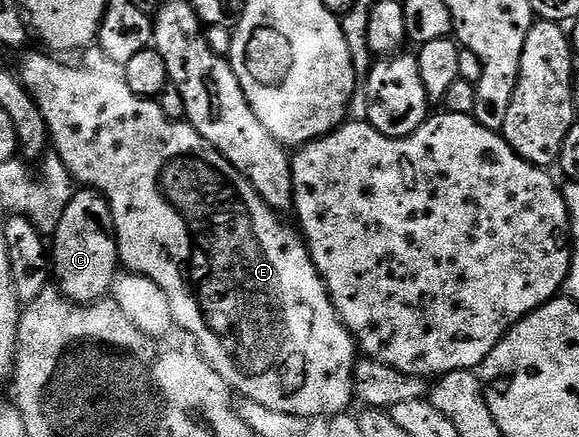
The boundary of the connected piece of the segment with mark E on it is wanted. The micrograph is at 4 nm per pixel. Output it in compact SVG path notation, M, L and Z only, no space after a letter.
M44 54L21 56L20 70L18 69L20 83L30 92L34 104L38 104L46 120L51 145L54 150L56 146L56 154L60 157L59 165L67 170L75 181L77 178L81 187L97 190L107 198L114 216L116 243L120 246L121 263L131 273L141 274L154 280L154 284L158 284L158 288L166 292L166 300L170 300L170 312L174 312L176 326L185 330L190 336L194 336L210 368L214 368L214 372L218 372L218 376L222 376L222 380L226 380L226 384L232 387L241 399L262 404L270 408L270 412L286 412L290 416L298 416L305 420L311 418L331 420L337 414L345 413L351 407L348 405L354 402L356 392L354 368L358 361L358 347L356 339L344 327L344 322L338 316L326 284L312 262L308 243L304 241L299 229L292 227L291 230L280 219L283 217L264 203L262 196L254 192L252 185L187 120L166 116L166 112L162 112L159 101L130 92L130 84L126 84L126 80L119 73L107 74L104 70L83 70L80 66L63 66L62 63L47 58L52 56Z

